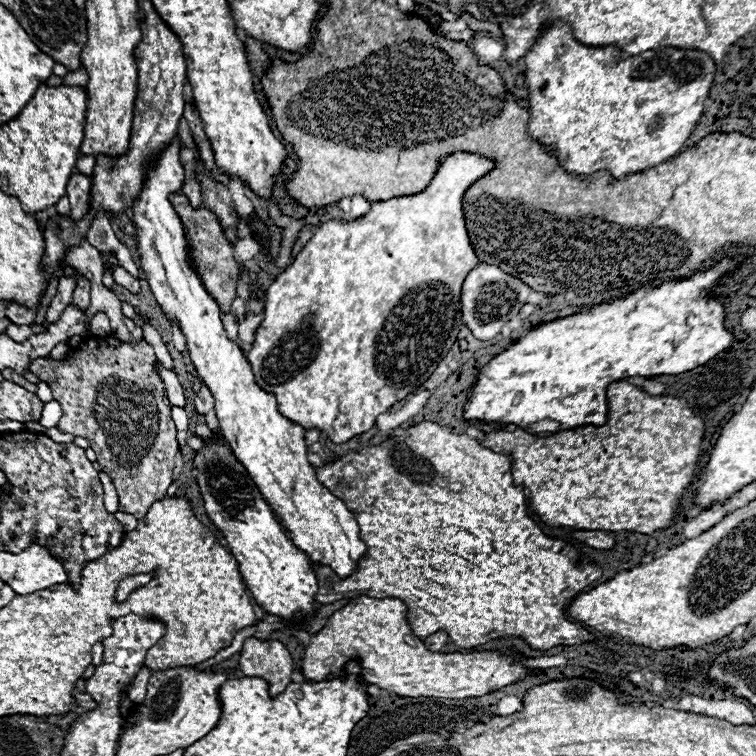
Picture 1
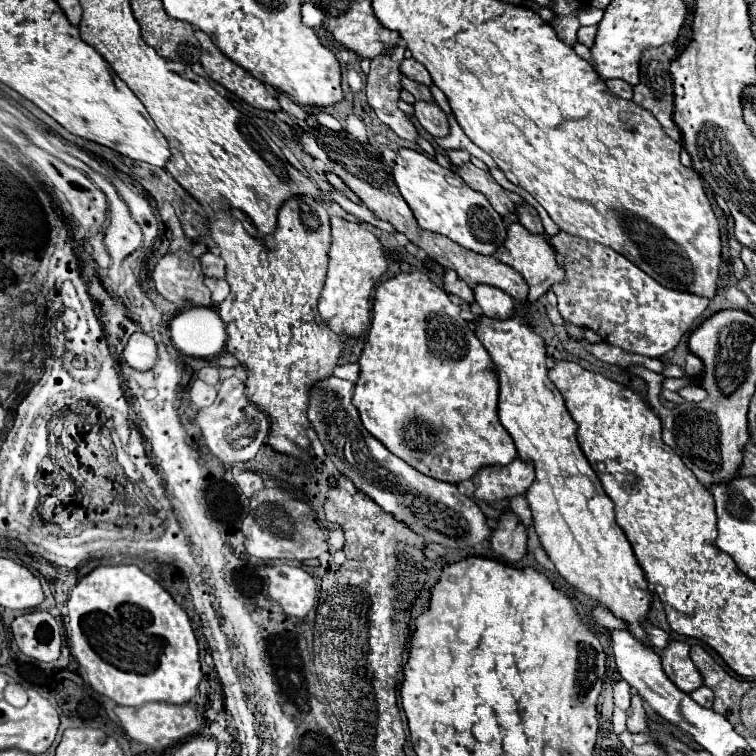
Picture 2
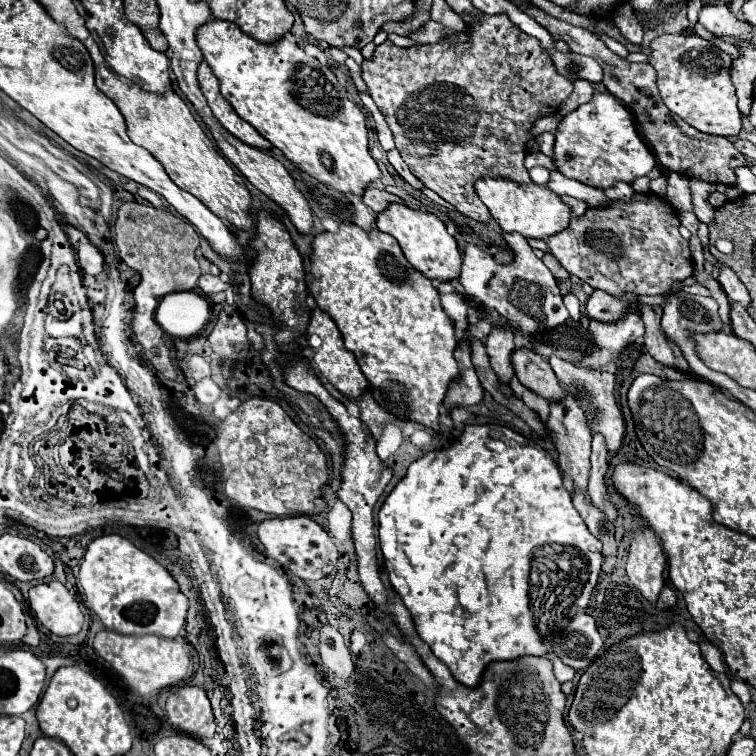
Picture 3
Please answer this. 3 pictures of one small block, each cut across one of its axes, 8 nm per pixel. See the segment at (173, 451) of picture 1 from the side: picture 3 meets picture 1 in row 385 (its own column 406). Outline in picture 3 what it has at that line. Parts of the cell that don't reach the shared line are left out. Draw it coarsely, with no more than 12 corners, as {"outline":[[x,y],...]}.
{"outline":[[504,14],[386,40],[362,78],[412,174],[488,224],[572,94]]}

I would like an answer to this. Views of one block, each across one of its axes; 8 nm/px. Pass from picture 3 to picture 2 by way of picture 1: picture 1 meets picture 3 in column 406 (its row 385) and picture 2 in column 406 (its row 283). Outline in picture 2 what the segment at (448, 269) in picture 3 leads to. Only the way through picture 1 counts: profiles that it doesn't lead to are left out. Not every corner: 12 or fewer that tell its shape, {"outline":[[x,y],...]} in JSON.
{"outline":[[418,150],[392,176],[424,230],[496,254],[506,224],[484,194]]}

